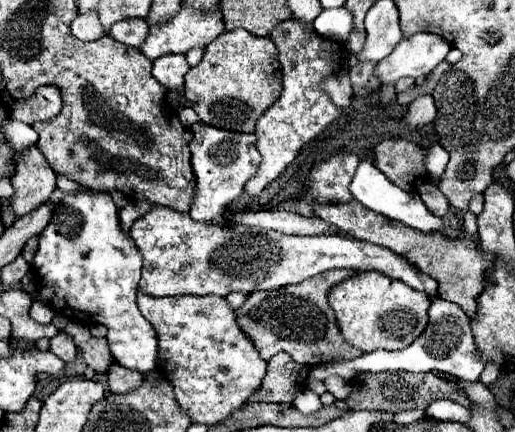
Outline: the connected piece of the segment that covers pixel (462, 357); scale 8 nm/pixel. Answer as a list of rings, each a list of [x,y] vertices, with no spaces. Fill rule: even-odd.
[[[435,297],[429,307],[429,325],[421,333],[421,337],[411,343],[411,347],[405,347],[401,351],[383,351],[375,349],[369,353],[363,353],[361,357],[355,359],[345,359],[345,361],[329,361],[325,365],[311,367],[309,375],[313,379],[325,381],[331,375],[343,377],[343,379],[353,379],[359,373],[381,373],[381,371],[413,371],[413,373],[427,373],[427,371],[439,371],[457,379],[465,381],[477,381],[485,363],[479,359],[473,333],[469,327],[469,317],[459,309],[459,305],[453,305],[441,297]]]

